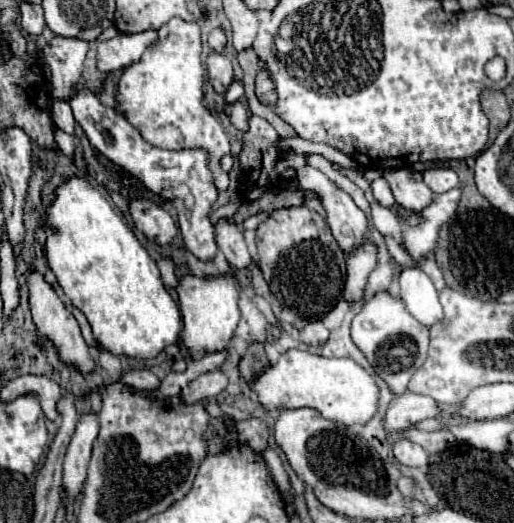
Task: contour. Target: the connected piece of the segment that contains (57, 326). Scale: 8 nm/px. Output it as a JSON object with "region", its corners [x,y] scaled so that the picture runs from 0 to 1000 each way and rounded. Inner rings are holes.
{"region":[[[58,505],[54,520],[51,520],[51,543],[54,543],[58,597],[62,597],[62,608],[66,608],[74,639],[86,642],[86,646],[93,646],[101,658],[109,658],[113,669],[117,669],[117,685],[128,688],[128,692],[136,692],[140,704],[148,704],[148,707],[156,707],[163,715],[179,711],[183,700],[187,700],[187,688],[175,677],[171,658],[163,662],[163,646],[156,639],[156,623],[152,623],[148,608],[140,604],[140,597],[128,589],[125,570],[121,570],[121,554],[113,551],[113,543],[97,539],[86,524],[78,524],[66,505]]]}

